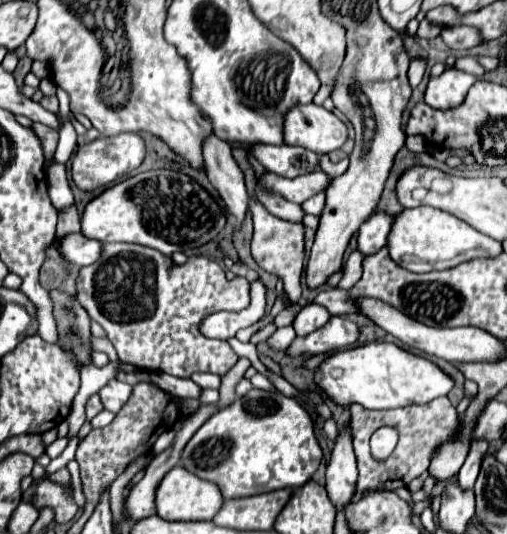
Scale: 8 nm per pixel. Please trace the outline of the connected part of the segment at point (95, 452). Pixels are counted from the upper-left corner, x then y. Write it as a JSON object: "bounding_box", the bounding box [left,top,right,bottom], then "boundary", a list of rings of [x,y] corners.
{"bounding_box":[76,382,182,518],"boundary":[[[138,382],[128,398],[128,402],[122,406],[122,410],[116,414],[116,418],[100,430],[92,430],[78,446],[76,450],[76,462],[80,464],[80,478],[82,488],[86,496],[86,506],[80,518],[90,518],[96,502],[100,502],[102,494],[110,488],[110,484],[134,462],[136,458],[148,456],[152,452],[154,442],[158,436],[174,426],[174,422],[180,418],[182,398],[158,388],[152,382]]]}

